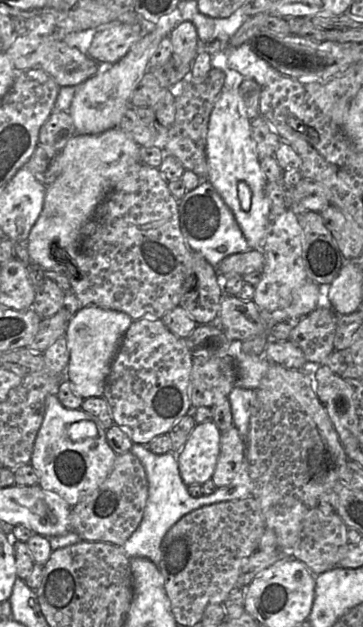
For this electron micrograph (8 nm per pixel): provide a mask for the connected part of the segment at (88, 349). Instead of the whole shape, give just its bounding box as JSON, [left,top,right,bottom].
[64,306,132,399]

